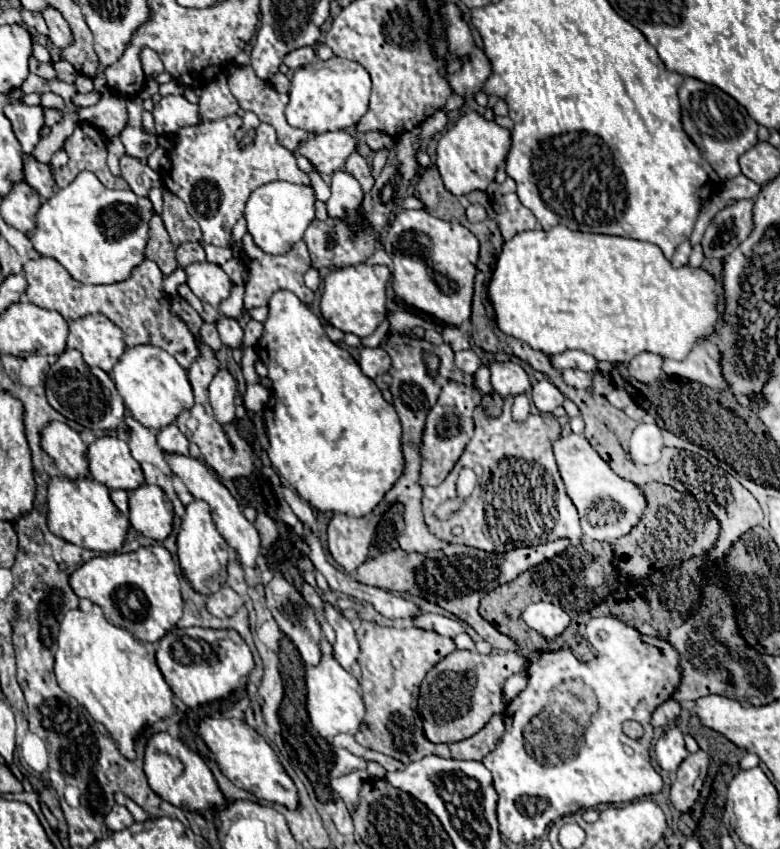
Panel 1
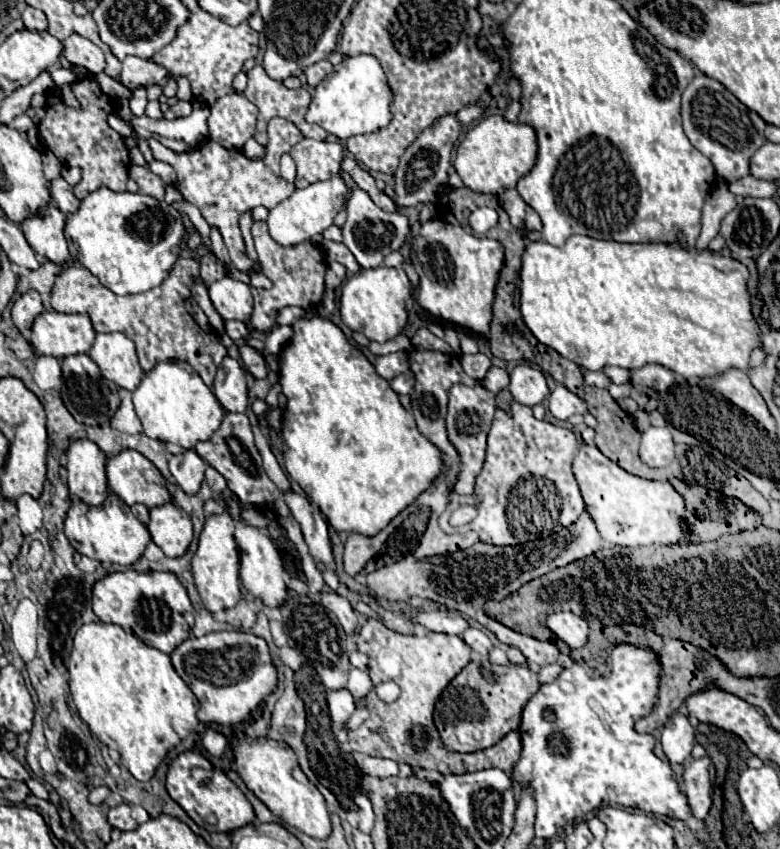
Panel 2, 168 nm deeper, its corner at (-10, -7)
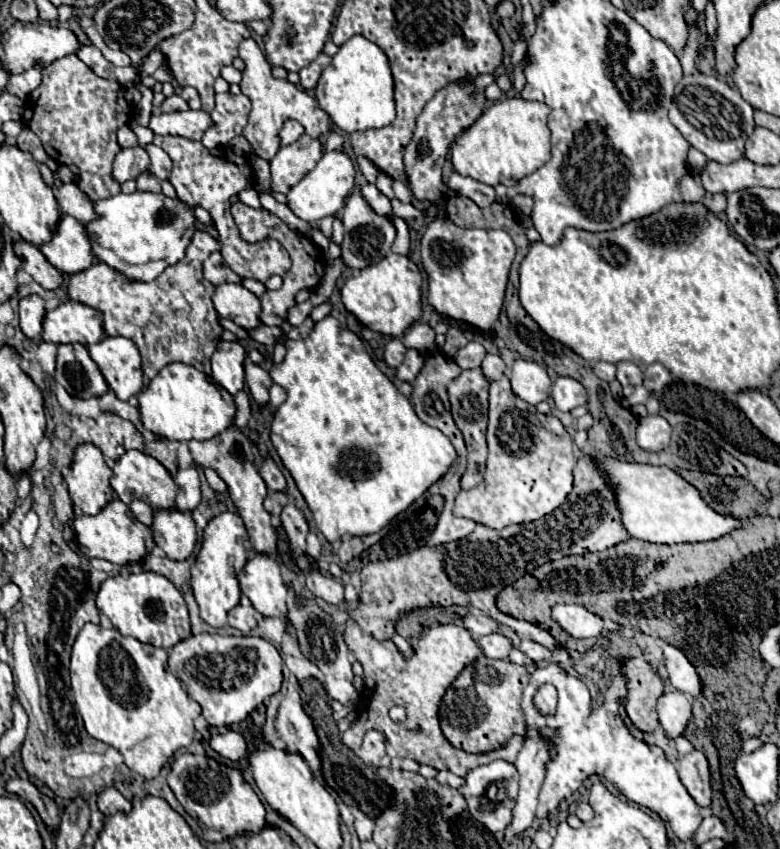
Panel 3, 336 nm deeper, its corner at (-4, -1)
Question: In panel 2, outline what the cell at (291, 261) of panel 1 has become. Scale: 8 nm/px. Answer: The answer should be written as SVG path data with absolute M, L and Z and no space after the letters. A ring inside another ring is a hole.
M253 221L251 235L253 235L253 241L255 241L255 251L257 251L257 257L259 257L261 271L273 281L273 289L255 291L255 309L253 309L253 315L251 315L253 329L263 331L263 333L271 331L271 327L275 327L275 317L277 317L275 313L281 311L283 307L289 307L289 305L299 305L303 309L315 311L317 305L321 303L321 297L323 297L323 291L325 291L323 277L325 277L327 263L325 263L323 251L309 241L307 243L297 243L295 247L283 247L279 243L275 243L269 237L265 221Z

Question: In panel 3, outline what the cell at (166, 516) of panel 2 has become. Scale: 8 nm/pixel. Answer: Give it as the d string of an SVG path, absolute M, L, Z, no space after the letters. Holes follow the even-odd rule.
M175 507L153 511L151 531L157 547L161 547L169 559L183 561L195 549L197 533L189 511L179 511Z

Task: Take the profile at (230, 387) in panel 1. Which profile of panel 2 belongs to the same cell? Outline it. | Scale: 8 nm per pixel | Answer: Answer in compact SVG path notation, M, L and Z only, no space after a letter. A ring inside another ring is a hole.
M229 355L223 359L213 383L213 393L225 411L245 413L248 405L248 388L245 385L245 371L237 359Z

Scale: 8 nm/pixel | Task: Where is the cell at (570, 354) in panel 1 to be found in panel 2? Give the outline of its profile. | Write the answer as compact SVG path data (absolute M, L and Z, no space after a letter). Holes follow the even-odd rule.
M603 367L603 373L609 375L609 379L613 383L629 383L629 379L631 379L631 371L623 369L623 367Z

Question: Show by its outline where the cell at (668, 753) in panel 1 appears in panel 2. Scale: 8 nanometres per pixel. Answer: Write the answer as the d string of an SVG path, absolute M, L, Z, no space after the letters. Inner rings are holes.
M673 713L661 733L661 745L671 763L685 763L691 757L695 741L695 729L691 727L689 719L681 713Z

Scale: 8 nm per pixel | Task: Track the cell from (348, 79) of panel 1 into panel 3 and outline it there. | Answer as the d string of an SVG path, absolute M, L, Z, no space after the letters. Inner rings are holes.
M351 37L333 57L315 87L317 107L323 109L333 125L351 135L355 131L379 129L395 119L393 77L385 53L365 37Z

